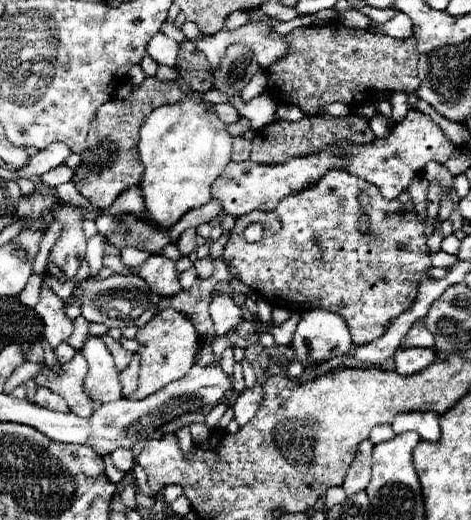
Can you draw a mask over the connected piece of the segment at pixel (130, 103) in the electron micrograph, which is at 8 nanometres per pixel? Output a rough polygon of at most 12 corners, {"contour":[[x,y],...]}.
{"contour":[[144,79],[96,111],[76,189],[100,209],[142,181],[140,127],[178,81]]}

